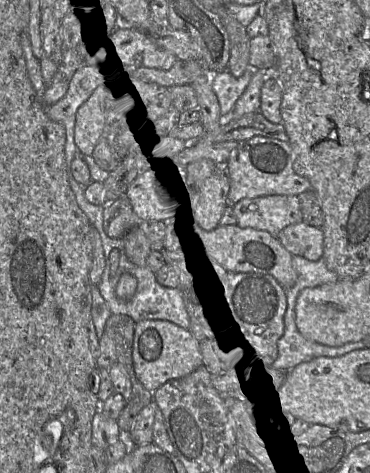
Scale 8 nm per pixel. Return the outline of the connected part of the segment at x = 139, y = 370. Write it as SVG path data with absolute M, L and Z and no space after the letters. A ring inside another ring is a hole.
M144 320L136 323L132 357L137 378L151 392L155 392L170 380L189 375L203 365L198 341L192 333L164 320Z

